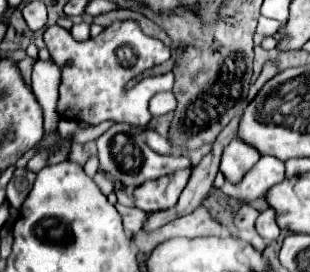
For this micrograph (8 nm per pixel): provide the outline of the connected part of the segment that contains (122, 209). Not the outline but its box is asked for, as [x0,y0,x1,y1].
[116,204,146,232]

